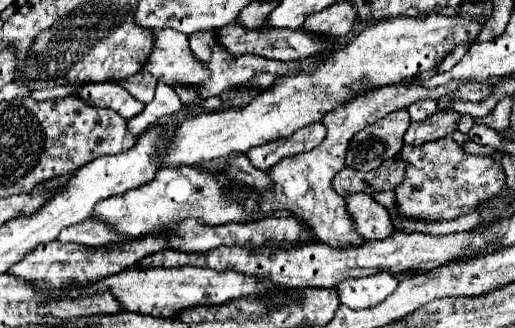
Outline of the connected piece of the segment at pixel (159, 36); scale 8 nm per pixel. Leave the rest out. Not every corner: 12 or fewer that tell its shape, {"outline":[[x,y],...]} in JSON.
{"outline":[[155,33],[145,65],[159,83],[197,85],[211,73],[187,35]]}

